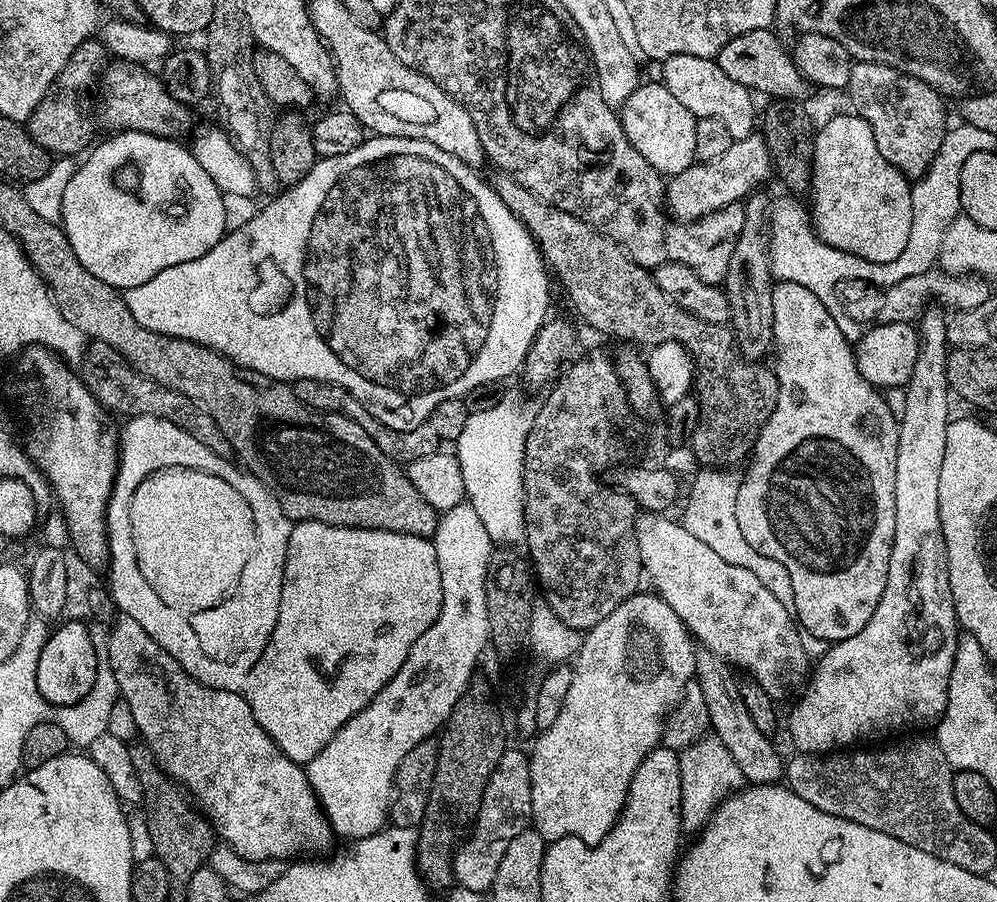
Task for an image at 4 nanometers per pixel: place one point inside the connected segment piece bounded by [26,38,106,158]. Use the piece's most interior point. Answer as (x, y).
(62, 123)

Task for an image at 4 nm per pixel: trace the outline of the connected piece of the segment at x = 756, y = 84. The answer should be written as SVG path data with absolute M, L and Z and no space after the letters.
M772 28L750 30L750 34L738 34L738 38L730 38L730 42L722 46L714 59L727 76L746 86L753 94L761 92L767 98L803 101L804 95L810 90L809 80L798 70L792 60L791 51L786 44L784 48L783 43L785 41Z

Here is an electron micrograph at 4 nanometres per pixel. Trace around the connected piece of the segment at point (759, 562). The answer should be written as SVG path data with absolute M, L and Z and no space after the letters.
M701 467L700 473L692 480L692 489L688 492L688 505L684 508L682 523L686 530L709 544L720 544L720 540L732 540L728 548L723 548L720 553L726 562L734 562L734 566L742 566L742 570L750 570L774 598L784 598L788 586L788 575L786 570L778 562L758 554L754 546L749 548L736 548L740 544L742 530L738 527L736 517L736 503L738 502L738 490L740 489L741 477L734 474L735 471L725 470L723 467Z

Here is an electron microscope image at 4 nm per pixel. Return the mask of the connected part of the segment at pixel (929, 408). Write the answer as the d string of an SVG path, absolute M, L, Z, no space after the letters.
M929 306L924 309L924 315L918 321L920 334L918 362L914 362L914 374L902 392L904 409L899 409L898 412L900 429L898 430L898 454L894 466L894 546L890 550L890 574L886 574L886 590L882 590L882 602L878 602L878 606L874 606L874 614L870 618L870 622L866 622L866 626L862 626L862 630L858 630L858 634L854 634L845 640L835 641L829 647L828 652L815 661L810 672L810 679L799 693L798 699L795 701L797 704L793 706L792 713L788 716L788 732L792 735L792 744L796 747L795 751L800 754L827 754L837 750L848 750L859 745L856 744L859 740L868 740L871 736L880 740L883 736L890 735L891 732L902 731L903 728L924 728L927 724L935 725L948 708L948 683L950 682L950 670L954 666L954 658L956 657L958 625L956 623L954 594L950 594L948 555L946 554L946 542L942 534L942 522L938 510L938 477L942 474L942 462L946 458L946 430L950 419L950 413L948 413L950 389L948 375L946 374L950 345L948 342L948 320L943 314L945 315L936 306Z

